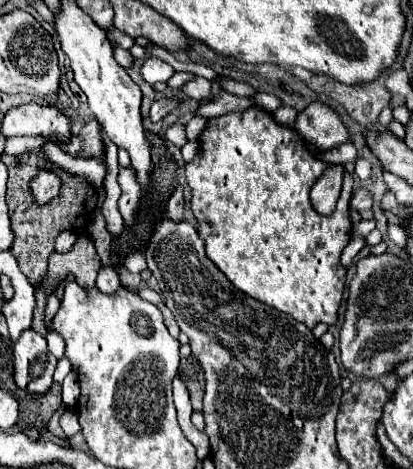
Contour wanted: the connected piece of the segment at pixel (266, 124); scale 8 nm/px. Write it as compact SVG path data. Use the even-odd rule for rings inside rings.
M259 107L211 119L209 127L201 135L201 155L185 167L187 183L193 193L191 209L199 221L197 231L205 241L209 259L213 259L213 263L237 289L291 315L309 329L313 329L319 321L335 325L339 319L339 305L347 275L347 269L339 259L353 231L349 217L353 177L349 171L343 171L341 195L331 215L319 215L309 201L313 183L327 167L329 163L311 155L305 139L297 131L279 125L269 111Z

